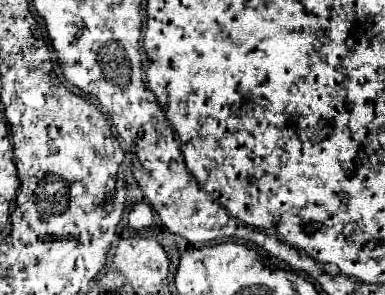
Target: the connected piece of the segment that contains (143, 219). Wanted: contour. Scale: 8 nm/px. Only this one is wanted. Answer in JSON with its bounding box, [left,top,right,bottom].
[128,202,152,231]

